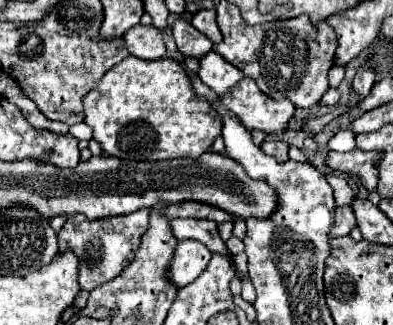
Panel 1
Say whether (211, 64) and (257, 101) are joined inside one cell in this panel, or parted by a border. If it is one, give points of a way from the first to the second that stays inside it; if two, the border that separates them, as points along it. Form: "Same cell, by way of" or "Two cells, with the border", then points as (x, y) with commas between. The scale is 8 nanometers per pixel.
Two cells, with the border (217, 94), (229, 92), (229, 90), (233, 88), (234, 85), (238, 84), (238, 81), (241, 81), (243, 79), (243, 76)

